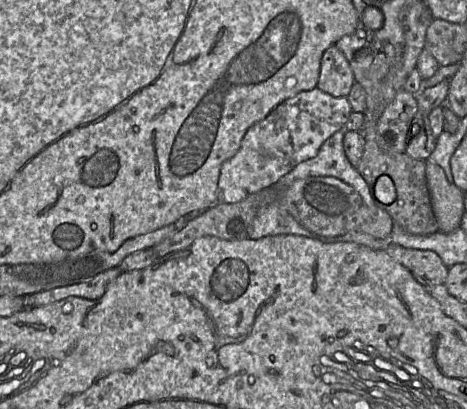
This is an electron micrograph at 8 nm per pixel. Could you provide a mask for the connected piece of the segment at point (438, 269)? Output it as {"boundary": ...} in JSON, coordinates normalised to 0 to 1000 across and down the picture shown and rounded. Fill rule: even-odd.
{"boundary":[[[833,594],[824,614],[867,650],[908,704],[914,694],[951,694],[957,682],[961,655],[929,614],[867,606],[842,594]]]}

